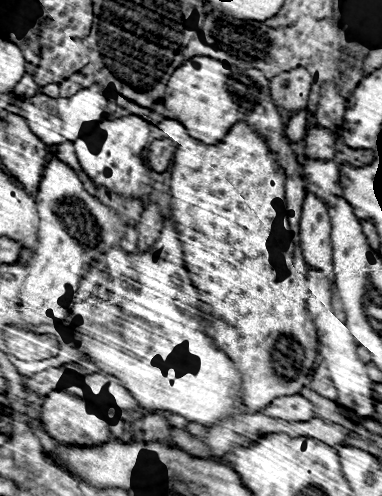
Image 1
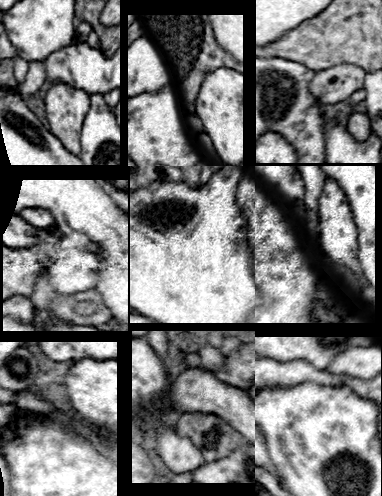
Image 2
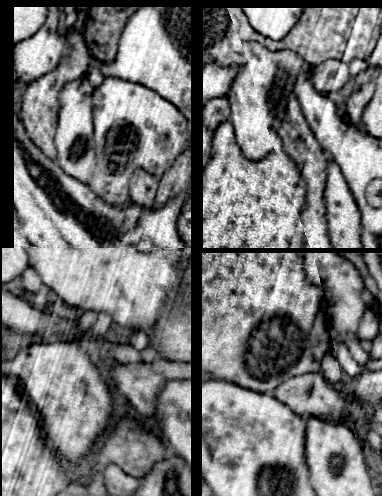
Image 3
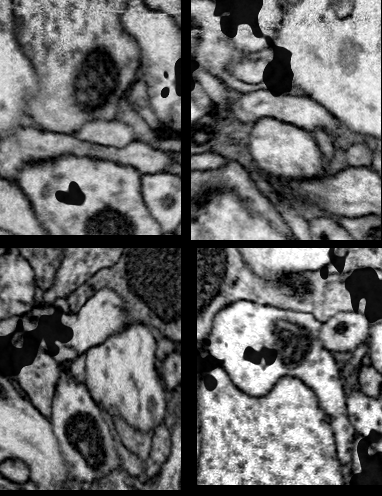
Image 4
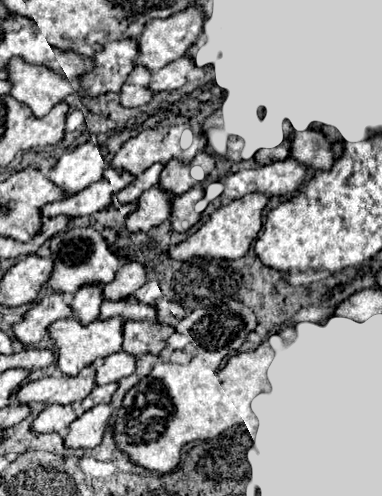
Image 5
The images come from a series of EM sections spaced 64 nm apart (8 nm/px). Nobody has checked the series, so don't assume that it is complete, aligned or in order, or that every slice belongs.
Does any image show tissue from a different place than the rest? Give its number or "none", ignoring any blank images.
5

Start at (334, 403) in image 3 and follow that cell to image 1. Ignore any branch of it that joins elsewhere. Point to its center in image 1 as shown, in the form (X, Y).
(296, 409)

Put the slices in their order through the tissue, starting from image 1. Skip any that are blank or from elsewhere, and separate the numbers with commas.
1, 4, 2, 3

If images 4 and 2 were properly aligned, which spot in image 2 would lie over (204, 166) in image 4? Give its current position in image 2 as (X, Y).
(21, 405)

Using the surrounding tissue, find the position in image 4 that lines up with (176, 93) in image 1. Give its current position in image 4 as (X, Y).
(219, 335)

